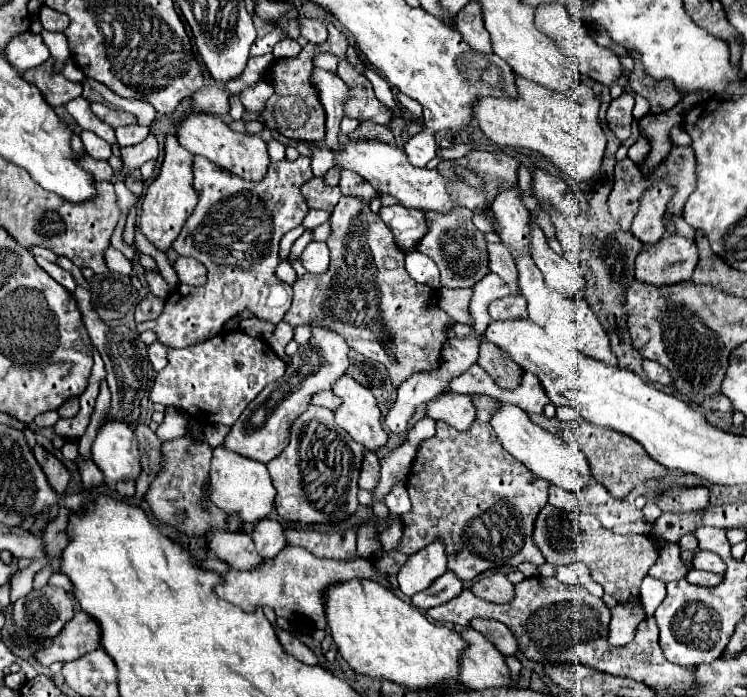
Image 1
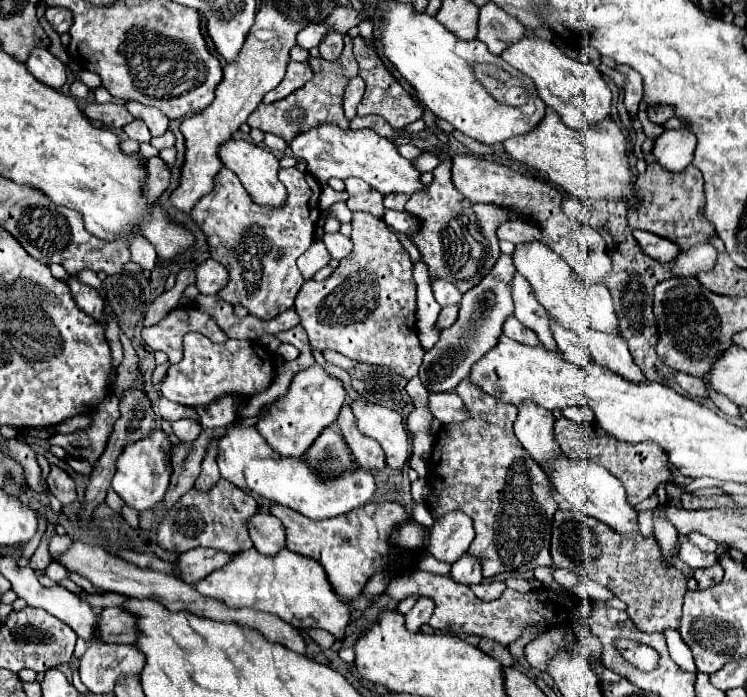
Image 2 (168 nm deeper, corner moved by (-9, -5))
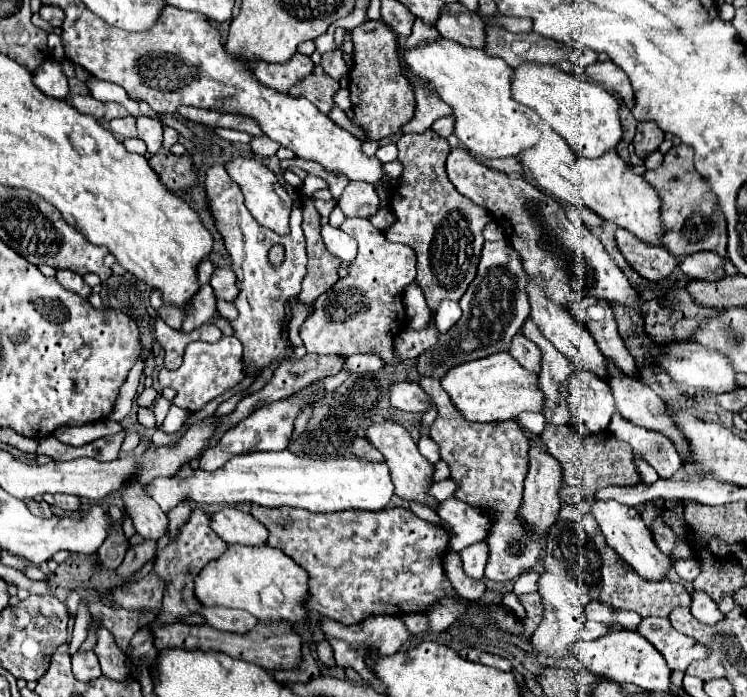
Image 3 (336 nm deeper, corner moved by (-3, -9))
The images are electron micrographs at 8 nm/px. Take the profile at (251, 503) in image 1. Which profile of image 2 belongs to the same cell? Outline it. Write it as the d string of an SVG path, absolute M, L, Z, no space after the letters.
M255 425L251 427L233 427L221 437L217 445L217 467L221 477L231 481L233 485L245 489L243 483L243 467L247 461L257 457L275 455L275 451L267 445Z

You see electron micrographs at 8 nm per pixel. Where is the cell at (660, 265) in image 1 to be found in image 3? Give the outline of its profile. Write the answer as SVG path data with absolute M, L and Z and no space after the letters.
M699 251L685 257L679 263L679 269L691 279L705 279L705 281L715 281L725 275L723 257L711 251Z

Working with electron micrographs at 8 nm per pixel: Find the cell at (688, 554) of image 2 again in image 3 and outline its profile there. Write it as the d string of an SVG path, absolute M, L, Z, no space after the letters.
M659 519L659 521L653 523L653 537L655 537L657 547L659 547L667 557L671 557L673 561L677 561L677 559L673 557L673 549L675 549L677 539L679 539L679 537L675 535L675 531L673 531L671 527L667 527L667 525Z

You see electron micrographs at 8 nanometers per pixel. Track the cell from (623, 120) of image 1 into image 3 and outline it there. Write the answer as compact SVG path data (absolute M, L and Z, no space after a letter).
M609 59L607 61L597 61L593 65L589 65L585 69L585 73L591 77L591 79L597 79L599 83L607 85L609 89L613 89L621 99L623 103L631 109L633 107L633 89L631 89L631 83L629 83L629 77L623 73L623 69L619 69L615 63L611 63Z

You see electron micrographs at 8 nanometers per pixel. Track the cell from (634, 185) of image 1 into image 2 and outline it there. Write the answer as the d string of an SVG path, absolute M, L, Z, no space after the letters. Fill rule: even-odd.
M651 163L647 165L647 171L637 177L635 189L637 189L637 197L641 199L641 207L629 209L627 217L629 217L631 229L659 233L661 237L679 245L679 249L689 249L693 245L705 243L715 235L715 227L703 215L705 193L703 193L703 177L697 167L689 165L687 169L673 173L673 171L665 171L659 163ZM655 229L661 229L661 231L655 231Z

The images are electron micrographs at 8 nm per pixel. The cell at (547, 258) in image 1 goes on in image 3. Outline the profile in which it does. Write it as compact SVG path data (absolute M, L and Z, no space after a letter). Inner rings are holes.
M589 297L589 299L583 299L577 305L573 305L569 311L593 335L595 343L599 345L599 351L605 357L609 357L625 373L637 373L635 371L635 361L633 361L631 353L627 351L627 347L625 347L625 343L623 343L623 339L621 339L621 335L617 331L613 309L611 309L609 301L603 301L603 299L597 299L597 297ZM593 305L603 307L599 319L591 319L589 317L587 309L593 307Z

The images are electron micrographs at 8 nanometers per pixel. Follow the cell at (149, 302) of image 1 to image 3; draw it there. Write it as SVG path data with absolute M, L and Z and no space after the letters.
M201 261L199 265L197 265L197 281L199 281L199 285L205 285L207 281L209 281L209 277L211 277L211 273L213 273L213 265L211 265L211 261Z

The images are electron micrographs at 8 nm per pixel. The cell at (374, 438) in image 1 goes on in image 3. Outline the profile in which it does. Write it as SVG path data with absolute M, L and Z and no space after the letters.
M383 421L383 423L373 423L371 427L367 427L365 437L369 439L369 443L385 457L385 463L391 469L391 477L393 477L393 485L395 485L395 493L405 499L405 501L421 501L427 503L429 507L437 507L437 501L431 499L425 491L431 485L431 475L433 475L433 465L419 453L417 443L411 439L411 435L407 433L405 427L401 427L395 421Z

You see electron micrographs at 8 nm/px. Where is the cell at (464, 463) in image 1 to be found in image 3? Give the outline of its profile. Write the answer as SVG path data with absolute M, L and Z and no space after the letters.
M419 377L417 383L433 397L433 403L437 405L437 411L439 411L435 423L431 425L429 437L439 445L441 459L449 465L451 479L457 483L457 489L455 489L453 497L463 499L463 503L467 503L467 505L477 505L477 509L485 509L487 515L491 517L491 529L489 529L487 539L483 541L489 549L485 577L493 579L493 581L517 579L525 571L531 571L537 565L537 561L541 561L541 553L543 553L543 541L539 541L539 537L527 537L527 533L523 533L523 529L519 529L519 521L515 521L515 517L519 515L523 479L525 479L525 473L527 473L527 449L529 449L527 447L529 443L527 443L519 423L517 421L501 421L501 423L473 423L473 421L467 421L463 417L463 413L459 413L459 409L455 409L451 405L451 399L447 397L447 391L441 387L441 383L437 383L437 379Z

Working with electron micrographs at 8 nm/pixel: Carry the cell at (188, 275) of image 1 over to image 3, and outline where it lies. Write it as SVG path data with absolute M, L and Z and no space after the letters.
M215 269L211 275L209 285L213 287L215 299L225 299L231 301L237 295L237 285L235 285L235 275L231 273L231 269Z

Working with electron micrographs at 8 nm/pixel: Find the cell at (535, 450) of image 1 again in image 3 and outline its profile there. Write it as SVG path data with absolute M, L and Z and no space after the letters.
M591 499L591 515L595 517L599 529L605 535L605 541L611 549L617 551L617 555L627 561L641 577L649 579L649 581L659 581L665 577L667 567L671 565L671 559L667 555L663 555L659 551L659 547L653 543L653 535L651 531L645 527L639 511L635 507L629 505L621 505L613 499L609 501L601 501L601 499Z

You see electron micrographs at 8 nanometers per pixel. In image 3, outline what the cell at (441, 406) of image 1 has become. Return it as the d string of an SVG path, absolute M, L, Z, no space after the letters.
M403 381L391 387L391 405L401 411L425 413L429 407L433 407L433 401L427 397L427 393L423 393L423 387L419 387L419 383Z

